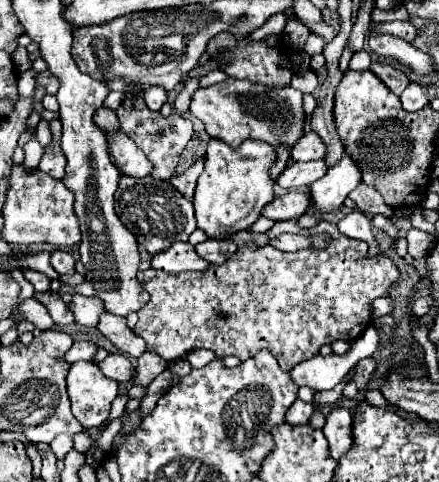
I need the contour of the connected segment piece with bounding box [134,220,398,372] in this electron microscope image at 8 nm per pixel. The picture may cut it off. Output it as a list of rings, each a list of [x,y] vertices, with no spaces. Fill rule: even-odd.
[[[322,220],[316,228],[310,228],[306,236],[318,236],[324,232],[330,236],[326,248],[282,252],[274,246],[240,246],[238,252],[232,254],[224,264],[210,266],[208,272],[166,274],[154,268],[138,272],[138,280],[150,294],[150,302],[138,312],[134,334],[144,338],[148,350],[162,356],[166,362],[174,362],[198,348],[212,350],[218,358],[238,356],[240,360],[248,360],[260,352],[260,348],[266,348],[286,372],[296,364],[316,356],[324,344],[332,344],[336,340],[356,340],[370,324],[370,302],[374,298],[388,296],[390,288],[398,282],[398,268],[384,254],[368,256],[366,242],[340,234],[336,224],[326,220]]]

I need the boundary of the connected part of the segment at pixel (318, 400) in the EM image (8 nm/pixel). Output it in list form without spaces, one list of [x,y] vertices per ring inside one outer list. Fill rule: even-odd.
[[[352,368],[350,372],[344,377],[342,382],[335,386],[332,390],[315,392],[313,397],[313,404],[316,408],[323,406],[334,406],[337,404],[342,396],[343,389],[348,381],[354,376],[355,369]]]

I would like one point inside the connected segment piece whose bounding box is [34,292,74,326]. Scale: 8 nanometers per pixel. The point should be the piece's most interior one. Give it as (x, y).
(58, 310)

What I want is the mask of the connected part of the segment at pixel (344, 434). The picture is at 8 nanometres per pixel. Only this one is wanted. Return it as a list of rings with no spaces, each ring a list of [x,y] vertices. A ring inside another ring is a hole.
[[[334,408],[328,416],[326,416],[326,424],[324,424],[324,436],[330,442],[330,452],[334,456],[334,460],[338,460],[344,452],[348,452],[348,448],[352,446],[352,414],[344,408]]]

